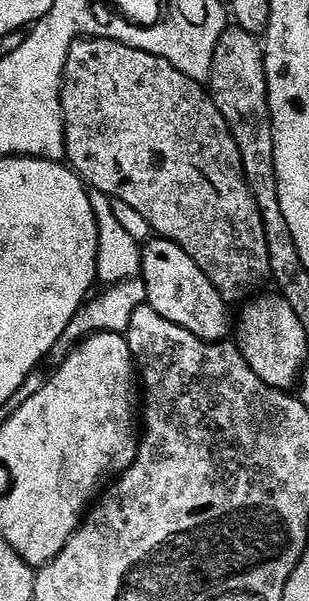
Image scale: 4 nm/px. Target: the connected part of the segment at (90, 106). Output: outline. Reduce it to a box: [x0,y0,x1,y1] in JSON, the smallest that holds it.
[59,37,271,305]

